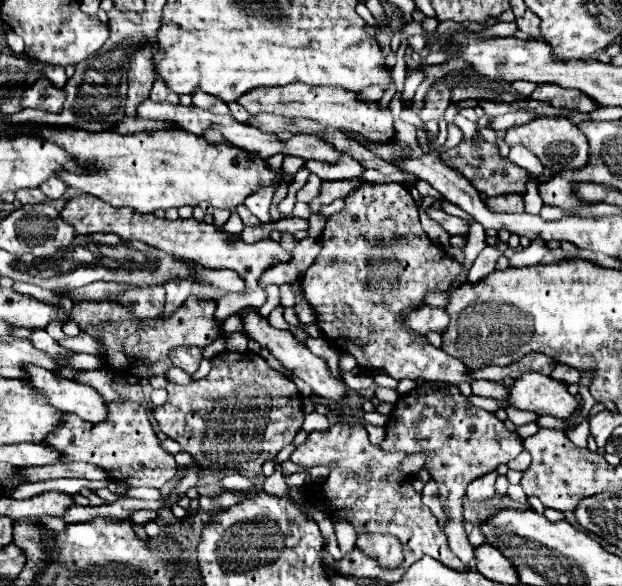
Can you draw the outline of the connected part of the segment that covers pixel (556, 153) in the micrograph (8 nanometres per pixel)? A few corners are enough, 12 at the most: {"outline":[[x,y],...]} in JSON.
{"outline":[[536,118],[506,130],[544,168],[588,162],[586,136],[566,118]]}

